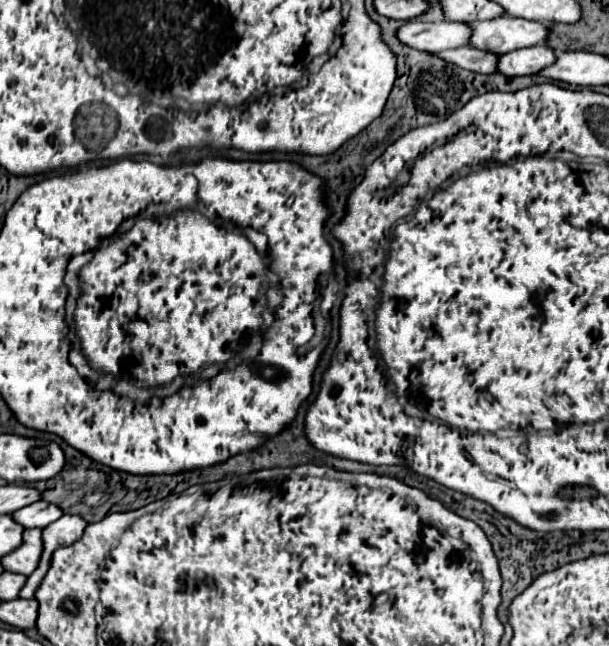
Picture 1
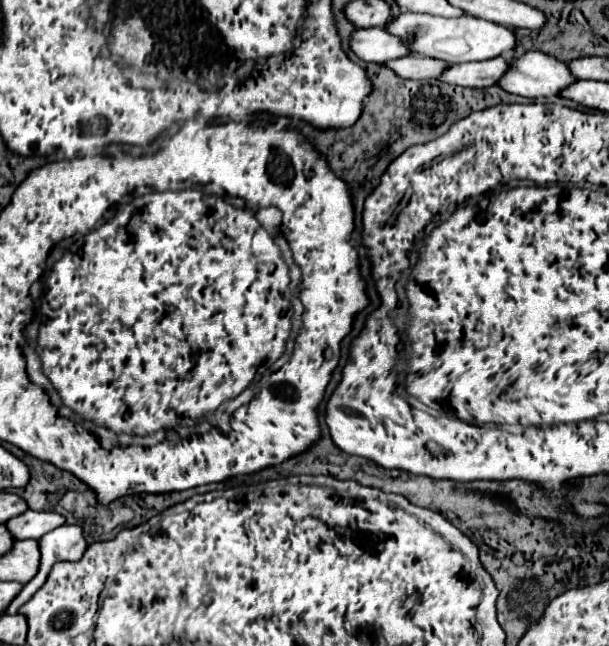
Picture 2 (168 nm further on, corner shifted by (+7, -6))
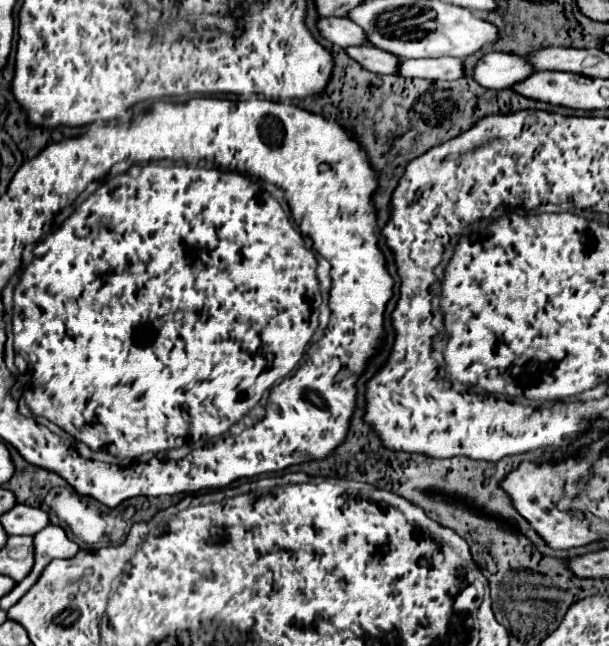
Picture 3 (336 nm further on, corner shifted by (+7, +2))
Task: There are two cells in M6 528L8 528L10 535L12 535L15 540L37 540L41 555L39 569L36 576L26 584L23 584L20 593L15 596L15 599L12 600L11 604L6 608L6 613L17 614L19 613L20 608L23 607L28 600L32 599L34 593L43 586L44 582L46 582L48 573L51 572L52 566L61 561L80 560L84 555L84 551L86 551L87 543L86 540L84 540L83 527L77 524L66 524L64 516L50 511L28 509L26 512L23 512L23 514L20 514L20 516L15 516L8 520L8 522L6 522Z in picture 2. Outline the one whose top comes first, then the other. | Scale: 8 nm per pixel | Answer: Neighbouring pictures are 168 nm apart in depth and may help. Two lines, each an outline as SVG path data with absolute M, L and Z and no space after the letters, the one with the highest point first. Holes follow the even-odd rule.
M28 509L20 516L8 520L6 528L15 540L34 539L40 541L44 534L59 528L64 523L66 520L60 514Z
M64 523L40 538L38 544L41 556L38 572L32 580L23 584L20 593L6 608L6 613L19 613L20 608L32 599L34 593L46 582L54 564L61 561L77 561L82 558L87 548L83 533L83 527Z

